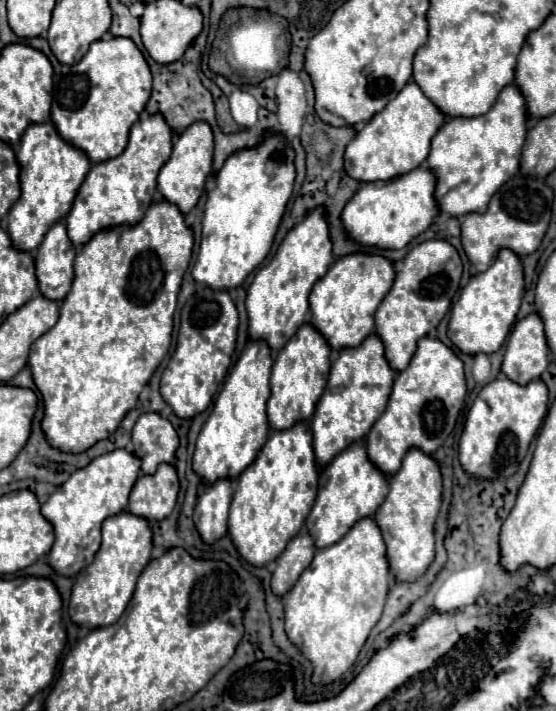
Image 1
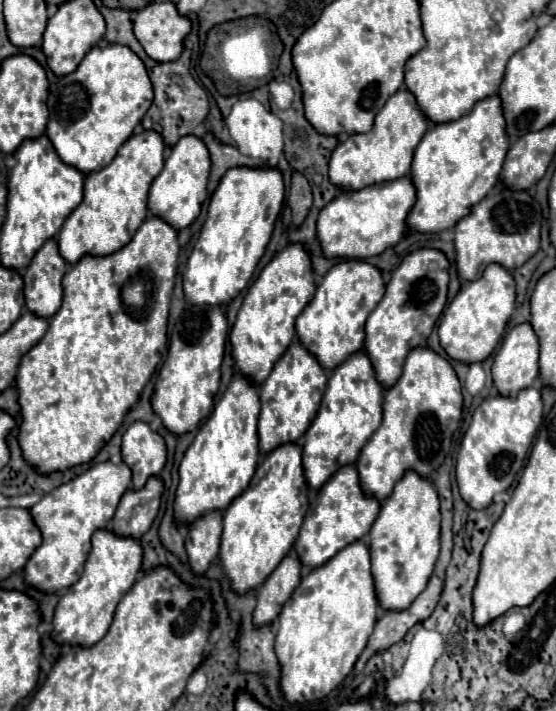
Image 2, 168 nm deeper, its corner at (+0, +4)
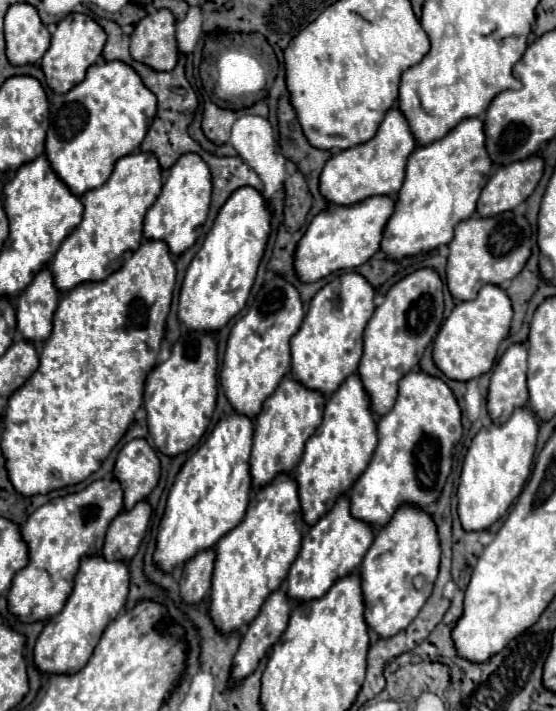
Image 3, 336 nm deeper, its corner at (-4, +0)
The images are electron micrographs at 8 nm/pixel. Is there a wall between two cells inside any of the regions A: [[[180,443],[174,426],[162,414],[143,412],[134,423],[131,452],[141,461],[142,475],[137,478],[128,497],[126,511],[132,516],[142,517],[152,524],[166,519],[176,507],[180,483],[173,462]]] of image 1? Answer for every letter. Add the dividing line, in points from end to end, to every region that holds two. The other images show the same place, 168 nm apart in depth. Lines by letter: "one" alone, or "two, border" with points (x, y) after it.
A: two, border (172, 464), (163, 462), (154, 473), (142, 474)

